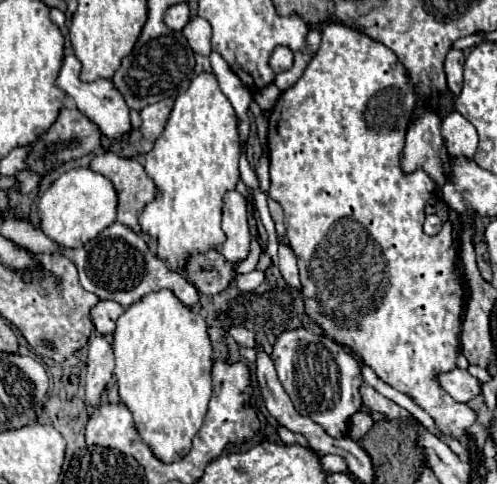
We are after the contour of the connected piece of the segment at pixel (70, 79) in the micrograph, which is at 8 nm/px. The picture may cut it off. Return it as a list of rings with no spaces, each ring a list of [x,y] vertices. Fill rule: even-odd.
[[[66,55],[64,63],[62,63],[62,69],[60,69],[60,75],[56,79],[56,85],[76,101],[76,107],[88,119],[92,119],[100,127],[102,135],[106,135],[106,137],[122,137],[122,133],[130,133],[130,129],[132,129],[132,125],[130,125],[130,109],[128,109],[124,97],[112,85],[112,81],[98,79],[98,81],[92,81],[92,83],[84,83],[84,81],[80,81],[80,69],[82,69],[80,61],[74,55]]]

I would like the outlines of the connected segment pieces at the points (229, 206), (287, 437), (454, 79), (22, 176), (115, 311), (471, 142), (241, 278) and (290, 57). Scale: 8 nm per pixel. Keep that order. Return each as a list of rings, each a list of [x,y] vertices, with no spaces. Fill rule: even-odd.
[[[228,191],[224,197],[222,229],[226,233],[226,243],[220,247],[220,253],[232,265],[242,263],[250,253],[250,227],[246,199],[238,191]]]
[[[278,427],[278,435],[280,435],[280,439],[282,439],[286,445],[302,445],[302,447],[310,449],[310,447],[306,445],[306,437],[302,437],[300,433],[294,433],[294,431],[286,429],[286,427]]]
[[[450,49],[444,61],[444,71],[448,79],[448,91],[452,95],[458,95],[462,91],[462,69],[464,69],[464,51],[460,49]]]
[[[22,171],[22,173],[18,173],[18,175],[16,175],[18,191],[20,191],[20,193],[32,193],[32,191],[36,191],[40,179],[42,179],[40,175],[30,173],[30,171]]]
[[[100,299],[94,309],[90,309],[90,319],[100,335],[110,335],[116,327],[116,319],[122,315],[124,307],[110,299]]]
[[[450,111],[444,119],[442,119],[442,137],[446,143],[446,149],[452,157],[468,157],[472,159],[478,147],[478,133],[474,129],[474,125],[470,121],[466,121],[466,117],[462,117],[458,111]]]
[[[252,271],[248,275],[236,275],[234,281],[242,291],[254,291],[264,281],[264,273],[262,271]]]
[[[280,45],[280,47],[274,49],[274,53],[270,57],[270,67],[274,69],[274,73],[288,71],[292,67],[292,63],[294,63],[294,53],[288,47]]]

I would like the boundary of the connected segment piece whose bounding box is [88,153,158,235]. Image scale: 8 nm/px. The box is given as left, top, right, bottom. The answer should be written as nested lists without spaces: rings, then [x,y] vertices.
[[[100,153],[92,157],[88,167],[112,181],[118,195],[116,221],[128,225],[132,231],[140,235],[138,213],[148,201],[152,201],[158,195],[158,189],[146,175],[144,167],[136,159],[126,161],[116,153]]]

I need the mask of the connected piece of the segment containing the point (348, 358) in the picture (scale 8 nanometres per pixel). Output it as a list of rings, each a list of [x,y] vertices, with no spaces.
[[[292,329],[278,335],[272,347],[272,361],[284,391],[294,403],[294,409],[322,425],[330,437],[344,437],[348,433],[350,417],[362,409],[362,397],[358,391],[362,385],[362,373],[356,359],[320,333]]]

